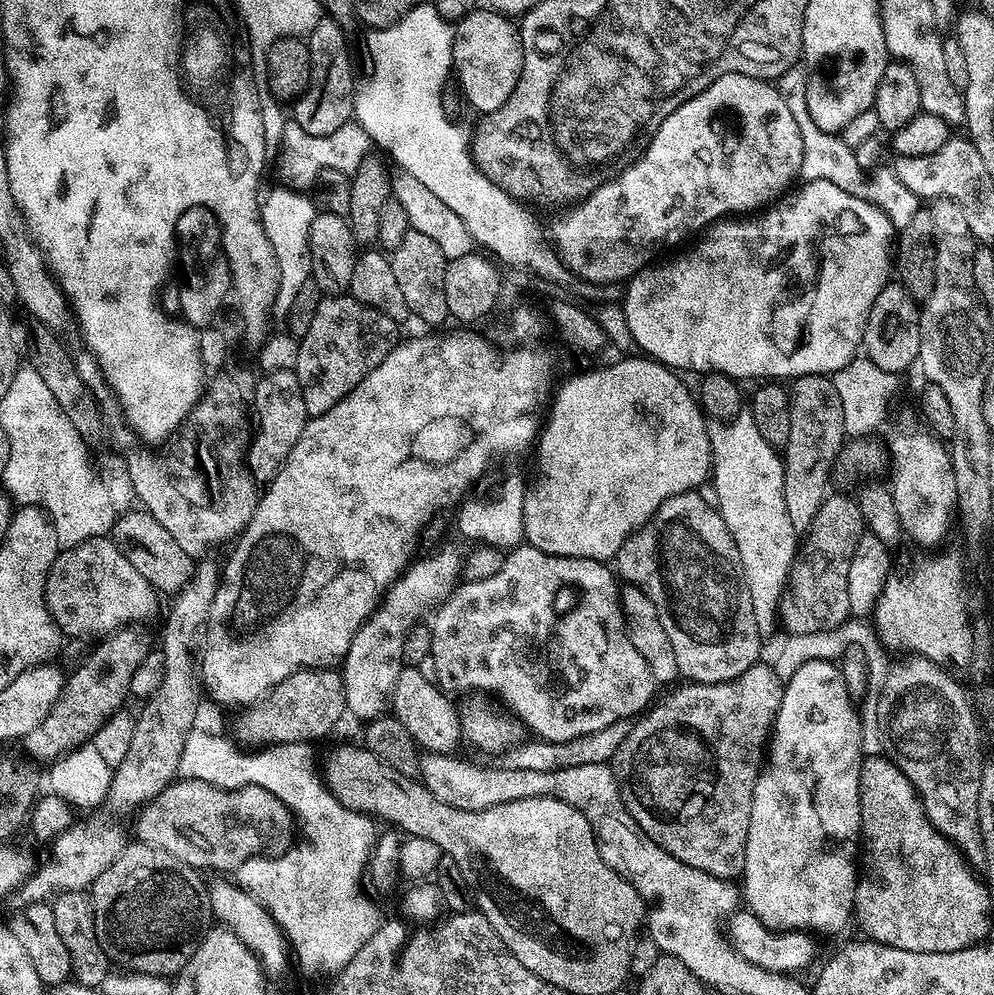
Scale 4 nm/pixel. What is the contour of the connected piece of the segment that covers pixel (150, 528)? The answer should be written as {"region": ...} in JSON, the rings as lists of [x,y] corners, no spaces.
{"region":[[[143,510],[128,512],[119,517],[112,526],[110,538],[126,554],[126,559],[130,561],[130,566],[150,582],[150,586],[161,593],[169,592],[175,594],[183,591],[192,581],[192,576],[196,573],[197,561],[174,538],[170,538],[167,530],[162,530],[162,522],[154,519],[150,513]]]}

